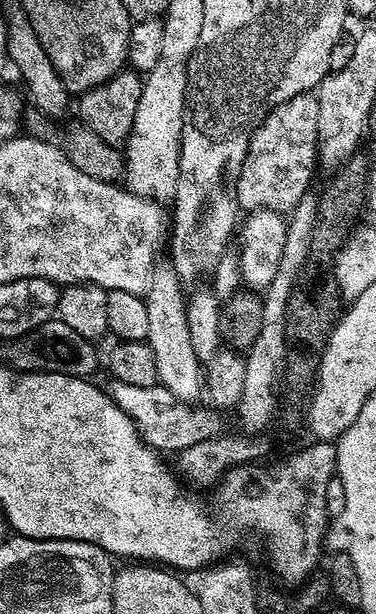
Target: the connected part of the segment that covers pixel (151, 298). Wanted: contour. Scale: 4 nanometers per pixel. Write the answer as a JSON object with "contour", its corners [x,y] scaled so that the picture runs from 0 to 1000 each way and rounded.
{"contour":[[[426,430],[407,438],[404,454],[380,480],[388,516],[399,526],[388,533],[394,542],[388,555],[399,573],[410,573],[410,593],[423,627],[439,629],[473,653],[511,658],[524,653],[519,648],[535,647],[537,642],[537,593],[516,580],[516,567],[505,562],[505,534],[495,534],[495,485],[487,476],[481,479],[479,471],[484,471],[484,463],[468,445],[460,443],[455,432]]]}

